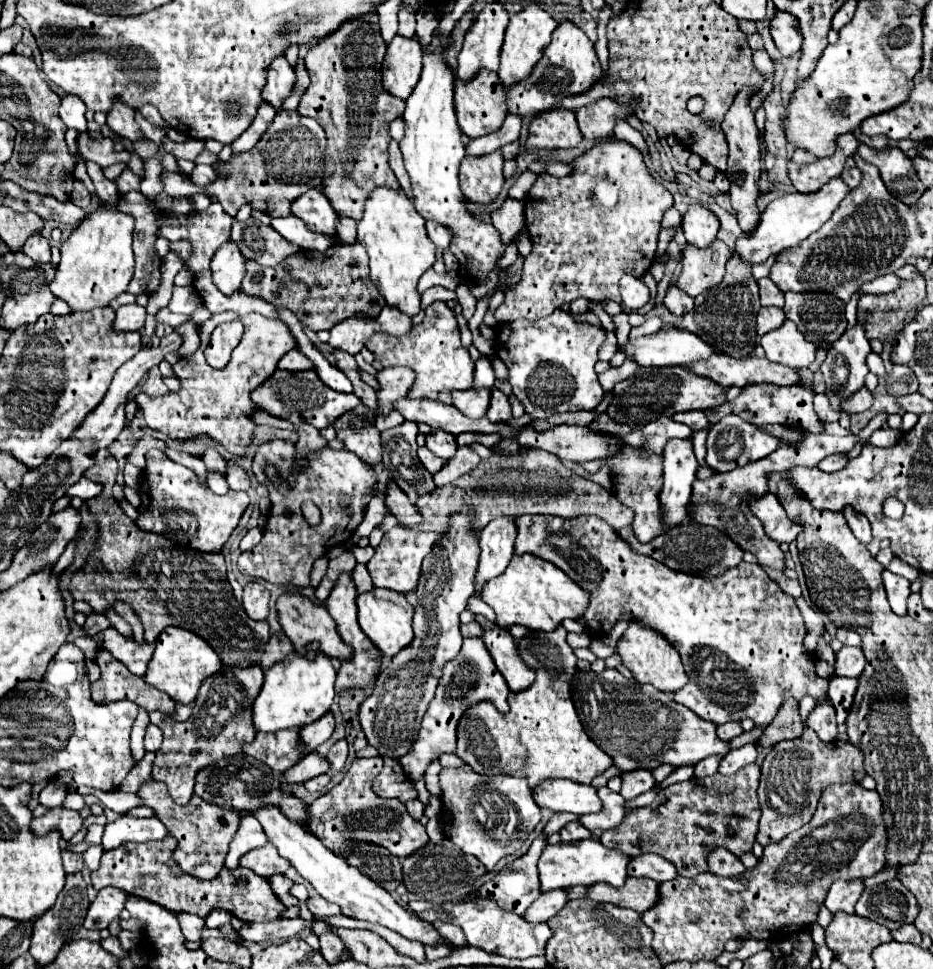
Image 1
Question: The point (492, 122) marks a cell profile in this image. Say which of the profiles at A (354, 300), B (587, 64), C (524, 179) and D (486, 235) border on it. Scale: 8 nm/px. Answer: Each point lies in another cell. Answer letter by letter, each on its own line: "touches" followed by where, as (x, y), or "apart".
A: apart
B: touches (505, 100)
C: apart
D: touches (455, 111)

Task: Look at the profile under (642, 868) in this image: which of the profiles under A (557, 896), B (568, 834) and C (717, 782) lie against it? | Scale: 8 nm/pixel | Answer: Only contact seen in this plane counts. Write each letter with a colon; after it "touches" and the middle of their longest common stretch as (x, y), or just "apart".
A: apart
B: apart
C: touches (660, 856)

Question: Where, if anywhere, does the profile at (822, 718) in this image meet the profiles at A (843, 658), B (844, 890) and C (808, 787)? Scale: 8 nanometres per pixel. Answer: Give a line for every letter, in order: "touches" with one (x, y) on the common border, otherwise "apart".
A: apart
B: apart
C: touches (819, 736)

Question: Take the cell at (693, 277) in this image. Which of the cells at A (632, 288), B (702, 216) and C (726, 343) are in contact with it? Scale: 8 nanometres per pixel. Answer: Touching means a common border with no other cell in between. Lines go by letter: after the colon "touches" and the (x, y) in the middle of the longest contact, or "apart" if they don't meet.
A: apart
B: touches (702, 247)
C: touches (719, 282)

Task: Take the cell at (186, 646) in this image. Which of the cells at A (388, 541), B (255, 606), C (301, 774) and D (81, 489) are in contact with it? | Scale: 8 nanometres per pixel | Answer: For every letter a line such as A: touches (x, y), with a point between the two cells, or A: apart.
A: apart
B: apart
C: apart
D: apart

